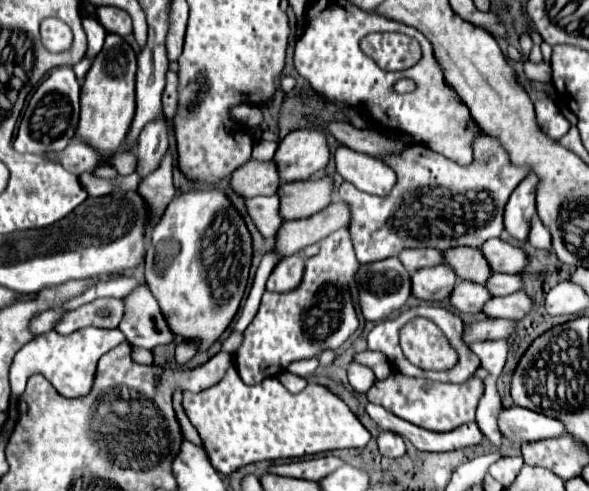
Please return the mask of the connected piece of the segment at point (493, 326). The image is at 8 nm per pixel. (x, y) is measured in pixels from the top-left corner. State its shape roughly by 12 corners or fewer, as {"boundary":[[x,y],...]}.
{"boundary":[[481,318],[463,340],[499,340],[515,332],[515,320]]}

